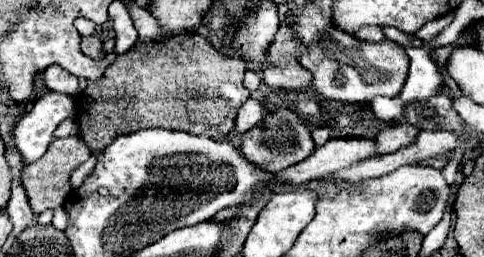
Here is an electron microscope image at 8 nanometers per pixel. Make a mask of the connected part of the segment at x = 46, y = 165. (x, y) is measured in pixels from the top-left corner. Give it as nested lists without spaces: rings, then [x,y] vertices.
[[[64,137],[64,139],[54,139],[48,147],[48,151],[44,153],[44,157],[40,157],[34,163],[24,165],[22,169],[22,185],[26,187],[30,205],[34,209],[36,215],[40,215],[46,209],[56,209],[60,205],[64,205],[66,197],[70,195],[72,187],[70,187],[70,175],[72,171],[82,165],[86,159],[90,157],[90,149],[86,147],[86,143],[80,137]]]

